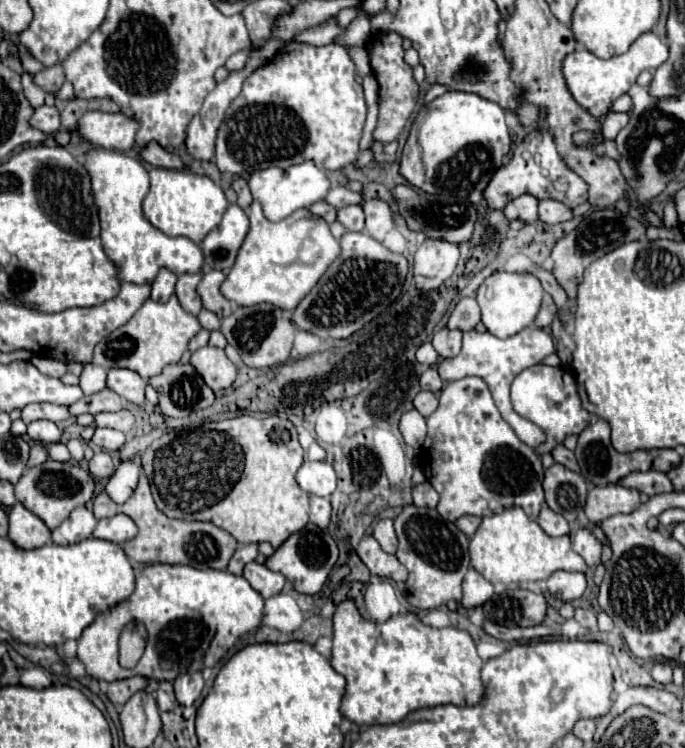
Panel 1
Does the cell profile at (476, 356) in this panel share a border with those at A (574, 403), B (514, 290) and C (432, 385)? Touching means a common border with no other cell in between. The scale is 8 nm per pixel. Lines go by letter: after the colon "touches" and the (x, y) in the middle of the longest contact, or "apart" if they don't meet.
A: touches (520, 414)
B: touches (508, 336)
C: touches (439, 375)

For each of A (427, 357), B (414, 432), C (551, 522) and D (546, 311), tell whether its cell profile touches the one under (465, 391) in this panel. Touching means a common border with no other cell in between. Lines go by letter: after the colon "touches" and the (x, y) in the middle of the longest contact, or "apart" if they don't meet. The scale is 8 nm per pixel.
A: apart
B: touches (426, 433)
C: touches (539, 511)
D: apart

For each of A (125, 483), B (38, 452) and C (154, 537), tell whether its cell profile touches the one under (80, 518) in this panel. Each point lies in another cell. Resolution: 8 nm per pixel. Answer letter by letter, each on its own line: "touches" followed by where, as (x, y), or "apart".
A: apart
B: apart
C: touches (93, 512)

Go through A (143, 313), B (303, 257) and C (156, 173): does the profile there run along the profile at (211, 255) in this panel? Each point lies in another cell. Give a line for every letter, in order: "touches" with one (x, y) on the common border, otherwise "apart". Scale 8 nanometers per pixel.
A: apart
B: touches (242, 242)
C: touches (216, 226)

